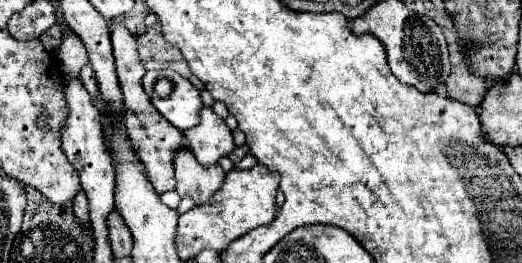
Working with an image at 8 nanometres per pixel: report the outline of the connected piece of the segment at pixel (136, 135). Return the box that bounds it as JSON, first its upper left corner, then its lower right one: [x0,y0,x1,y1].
[110,23,188,193]

